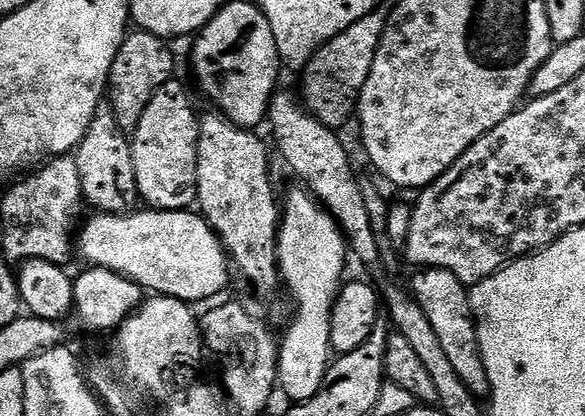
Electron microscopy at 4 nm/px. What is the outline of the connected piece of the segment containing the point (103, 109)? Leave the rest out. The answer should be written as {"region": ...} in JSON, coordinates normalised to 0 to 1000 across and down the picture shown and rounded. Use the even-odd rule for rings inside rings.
{"region":[[[186,250],[169,252],[144,334],[133,346],[130,385],[140,442],[140,469],[156,505],[171,512],[217,514],[238,500],[236,442],[229,385],[222,361],[226,339],[198,296],[198,276]]]}

